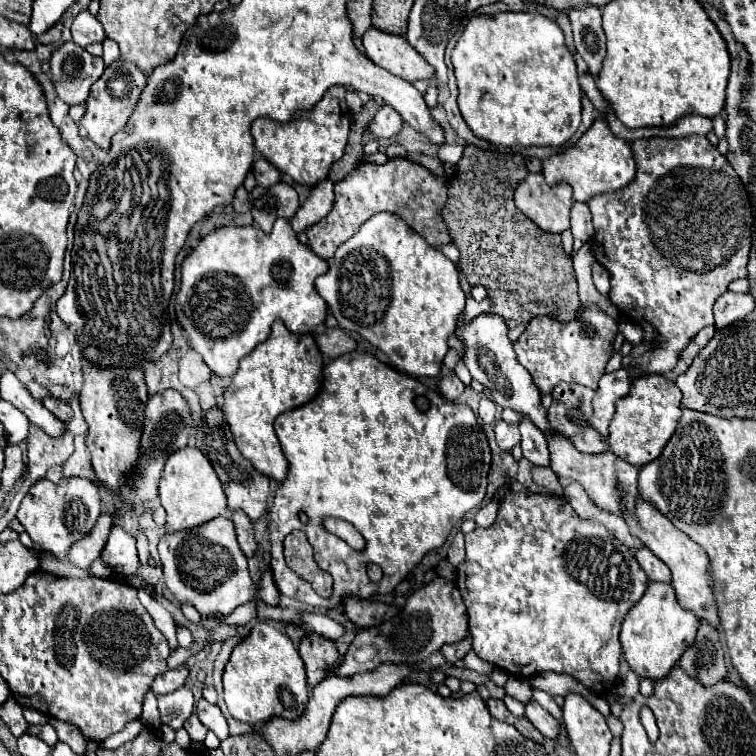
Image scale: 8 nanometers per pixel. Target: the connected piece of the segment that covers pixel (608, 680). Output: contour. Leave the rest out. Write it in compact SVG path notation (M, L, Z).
M514 491L506 493L506 497L500 503L496 521L490 527L476 527L472 533L464 535L464 539L466 539L466 559L456 567L456 587L460 589L464 597L464 605L470 615L470 633L472 633L474 653L480 659L500 669L504 669L502 659L506 659L506 673L512 673L516 677L532 677L534 673L542 673L542 671L566 673L566 675L572 675L576 681L580 681L584 687L594 689L594 693L608 695L608 691L612 691L612 687L616 685L618 673L620 673L622 647L620 647L618 635L620 635L622 619L630 611L630 607L636 601L640 601L648 585L648 577L638 565L638 561L634 559L634 555L630 553L630 549L618 539L614 539L602 523L580 519L564 497L552 495L552 493L514 493Z

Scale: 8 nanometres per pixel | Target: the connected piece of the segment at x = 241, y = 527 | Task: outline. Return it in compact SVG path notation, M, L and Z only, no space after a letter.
M232 511L230 521L234 523L236 529L236 537L240 543L240 549L244 551L246 557L254 555L256 551L256 541L254 541L254 529L252 529L252 521L248 519L248 515L244 511Z

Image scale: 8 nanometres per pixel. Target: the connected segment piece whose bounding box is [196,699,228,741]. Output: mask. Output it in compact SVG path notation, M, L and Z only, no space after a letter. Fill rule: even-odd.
M200 699L198 701L198 707L196 707L196 715L200 717L200 721L216 733L216 737L222 741L228 737L228 723L226 723L226 717L222 715L220 707L218 705L212 705L208 703L206 699Z

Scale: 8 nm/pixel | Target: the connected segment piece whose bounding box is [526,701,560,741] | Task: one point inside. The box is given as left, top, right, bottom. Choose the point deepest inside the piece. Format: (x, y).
(543, 721)

